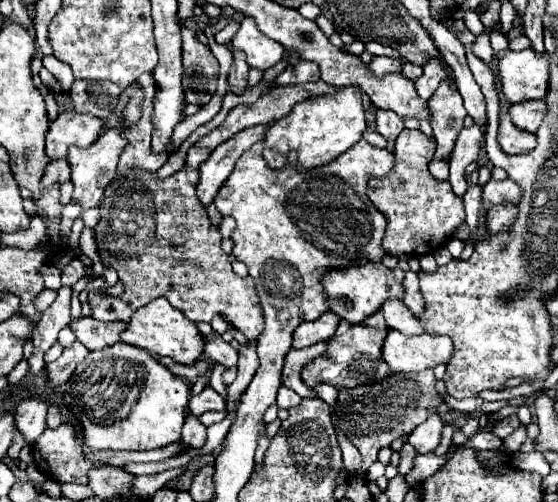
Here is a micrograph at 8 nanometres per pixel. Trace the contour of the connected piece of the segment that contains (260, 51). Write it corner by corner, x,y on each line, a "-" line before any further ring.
243,18
241,28
231,40
231,44
241,50
247,64
257,70
267,70
275,66
285,54
285,48
279,42
265,38
265,34
261,34
257,26
253,26
253,18

